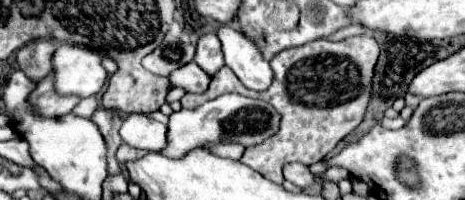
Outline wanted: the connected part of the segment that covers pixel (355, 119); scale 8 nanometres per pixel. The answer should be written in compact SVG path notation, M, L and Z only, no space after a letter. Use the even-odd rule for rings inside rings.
M361 34L351 36L341 42L331 42L325 38L307 42L297 48L281 50L271 60L273 82L267 90L255 92L241 84L241 80L223 66L213 78L203 94L185 94L181 98L183 108L199 108L207 100L213 100L225 92L237 92L249 98L267 100L281 116L281 126L275 136L267 138L263 144L245 148L239 162L257 170L261 176L275 184L283 184L281 168L287 162L315 164L321 162L347 134L351 134L367 112L373 88L373 70L379 60L379 44L373 36Z

